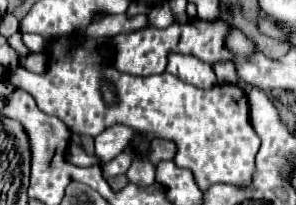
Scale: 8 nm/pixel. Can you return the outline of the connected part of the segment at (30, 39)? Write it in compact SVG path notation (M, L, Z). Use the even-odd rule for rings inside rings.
M26 33L22 35L22 40L27 48L33 52L38 53L42 51L42 47L45 45L45 39L38 34Z

